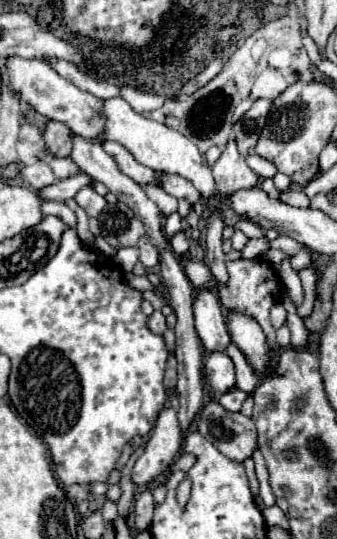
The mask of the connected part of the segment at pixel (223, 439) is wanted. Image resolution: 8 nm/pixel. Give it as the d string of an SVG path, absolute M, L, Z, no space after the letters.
M219 402L207 404L195 418L197 430L233 462L245 462L257 450L257 434L251 418L227 412Z

